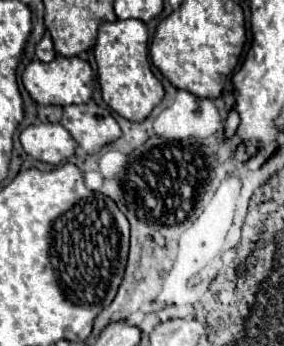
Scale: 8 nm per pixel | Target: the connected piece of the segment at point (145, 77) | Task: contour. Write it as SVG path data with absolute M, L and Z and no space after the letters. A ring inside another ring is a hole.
M138 19L102 23L94 47L94 57L98 63L98 81L102 89L102 99L108 103L108 107L124 119L144 121L164 97L162 83L150 71L146 25Z

